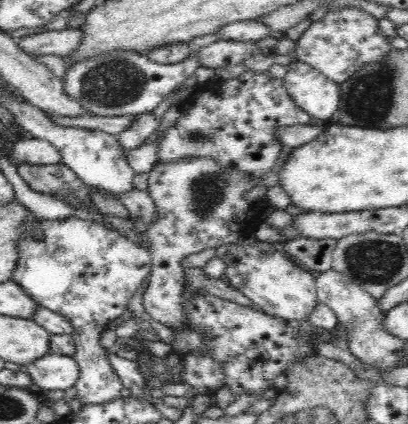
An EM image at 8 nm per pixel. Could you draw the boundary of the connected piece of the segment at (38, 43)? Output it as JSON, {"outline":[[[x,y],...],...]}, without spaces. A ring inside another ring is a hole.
{"outline":[[[65,26],[61,30],[48,30],[17,38],[17,46],[29,55],[59,55],[69,57],[83,39],[83,28]]]}

